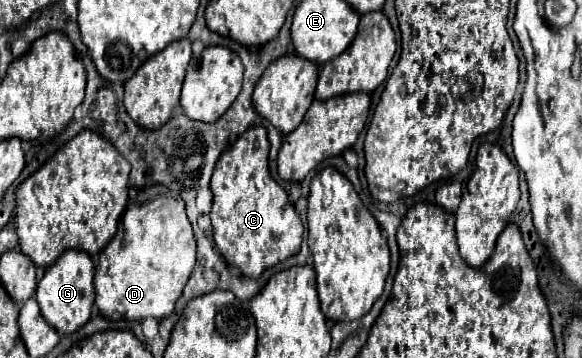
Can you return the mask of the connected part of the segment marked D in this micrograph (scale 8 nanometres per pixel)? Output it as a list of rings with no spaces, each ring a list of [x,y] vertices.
[[[153,185],[143,189],[135,199],[131,199],[121,219],[119,231],[99,255],[99,265],[95,269],[95,293],[97,293],[95,305],[99,307],[101,315],[113,321],[119,321],[119,319],[141,321],[147,317],[153,317],[159,321],[163,317],[169,317],[195,265],[195,247],[197,245],[193,239],[191,223],[185,215],[183,199],[179,199],[179,195],[175,195],[167,187]]]

